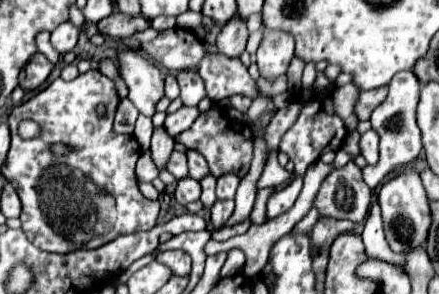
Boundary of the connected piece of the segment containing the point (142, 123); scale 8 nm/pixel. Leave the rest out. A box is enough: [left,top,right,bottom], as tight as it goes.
[134,114,152,150]

